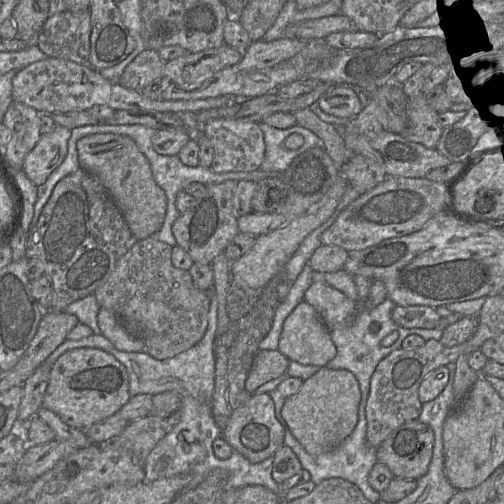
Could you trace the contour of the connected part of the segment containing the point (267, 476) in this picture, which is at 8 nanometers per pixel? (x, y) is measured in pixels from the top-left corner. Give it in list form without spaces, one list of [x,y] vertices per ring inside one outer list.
[[[213,286],[208,292],[211,303],[208,313],[208,326],[204,337],[196,345],[174,357],[156,359],[145,352],[120,351],[102,334],[92,334],[80,340],[66,339],[49,355],[43,364],[51,367],[58,357],[68,350],[97,348],[111,354],[124,365],[129,377],[129,394],[131,396],[138,394],[153,396],[166,391],[176,391],[180,394],[180,421],[148,454],[144,465],[145,481],[151,482],[188,473],[191,475],[188,488],[193,488],[203,482],[211,472],[222,471],[226,474],[225,488],[261,485],[283,499],[284,492],[280,484],[272,477],[272,457],[258,463],[251,463],[236,450],[227,459],[219,459],[213,452],[213,441],[222,437],[222,430],[216,424],[211,411],[211,397],[215,387],[215,339],[218,328],[218,300],[213,292]]]

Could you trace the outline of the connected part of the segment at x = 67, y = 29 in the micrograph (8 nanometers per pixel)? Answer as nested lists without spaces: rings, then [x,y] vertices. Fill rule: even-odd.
[[[90,10],[49,16],[37,37],[37,46],[49,57],[89,64],[91,37]]]

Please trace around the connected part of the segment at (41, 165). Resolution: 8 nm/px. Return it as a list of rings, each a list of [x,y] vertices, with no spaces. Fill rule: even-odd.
[[[58,126],[50,133],[41,135],[35,147],[25,156],[23,171],[40,186],[58,168],[67,155],[71,129]]]

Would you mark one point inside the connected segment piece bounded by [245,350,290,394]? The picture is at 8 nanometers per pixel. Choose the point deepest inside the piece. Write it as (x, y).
(267, 365)

